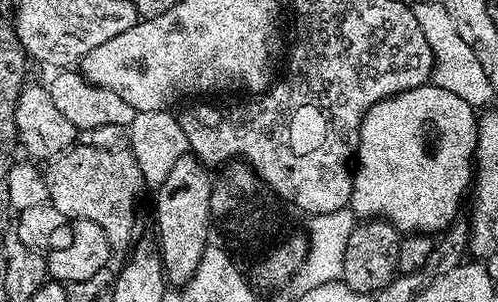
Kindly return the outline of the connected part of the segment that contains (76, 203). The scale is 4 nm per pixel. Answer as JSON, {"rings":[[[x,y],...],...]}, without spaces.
{"rings":[[[77,144],[51,159],[47,166],[48,202],[58,208],[65,219],[94,220],[94,224],[106,232],[106,240],[110,240],[114,248],[131,247],[137,241],[136,205],[140,202],[140,193],[146,190],[146,183],[131,149],[106,152],[102,148]]]}

